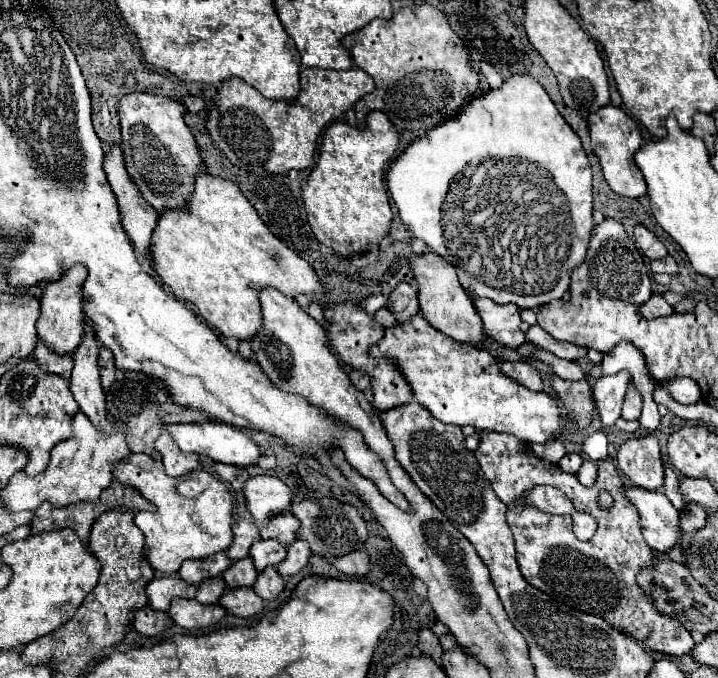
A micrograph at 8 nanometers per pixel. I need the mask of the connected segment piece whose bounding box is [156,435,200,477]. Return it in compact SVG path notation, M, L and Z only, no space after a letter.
M160 435L156 439L156 451L162 455L164 471L170 477L186 475L186 473L198 469L198 465L200 465L198 455L196 453L184 453L184 451L180 451L170 435Z

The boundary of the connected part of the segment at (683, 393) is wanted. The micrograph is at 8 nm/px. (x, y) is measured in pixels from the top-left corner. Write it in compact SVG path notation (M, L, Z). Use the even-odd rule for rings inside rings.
M674 377L672 381L662 381L662 387L666 387L666 391L670 393L670 397L682 405L690 405L696 403L702 395L700 395L700 387L694 379L688 377Z

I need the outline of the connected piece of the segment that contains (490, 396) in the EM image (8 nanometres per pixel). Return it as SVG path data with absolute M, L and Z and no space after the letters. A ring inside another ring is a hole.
M414 315L408 323L398 323L384 331L384 339L380 339L378 345L370 347L372 357L390 357L398 371L408 379L408 385L412 387L412 393L416 401L428 409L438 421L442 423L454 423L454 425L472 425L474 429L484 431L498 431L498 433L510 433L526 443L546 443L548 437L558 437L564 431L564 421L560 417L560 409L556 405L556 399L548 393L534 393L514 379L502 375L498 369L496 359L474 345L462 345L438 329L434 329L422 315Z

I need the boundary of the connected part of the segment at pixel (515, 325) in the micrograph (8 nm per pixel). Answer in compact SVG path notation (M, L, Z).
M472 299L480 319L484 335L504 347L516 349L522 345L524 333L520 331L520 309L516 305L498 305L490 299Z

